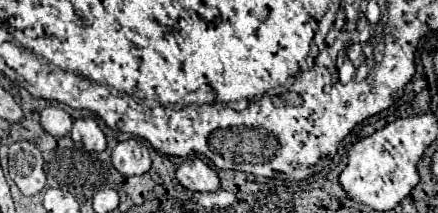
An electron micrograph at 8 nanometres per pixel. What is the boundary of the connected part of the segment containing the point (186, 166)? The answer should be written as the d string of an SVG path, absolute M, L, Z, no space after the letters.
M186 159L176 171L176 179L184 189L198 191L198 193L210 193L220 187L220 179L214 169L210 169L202 159Z

